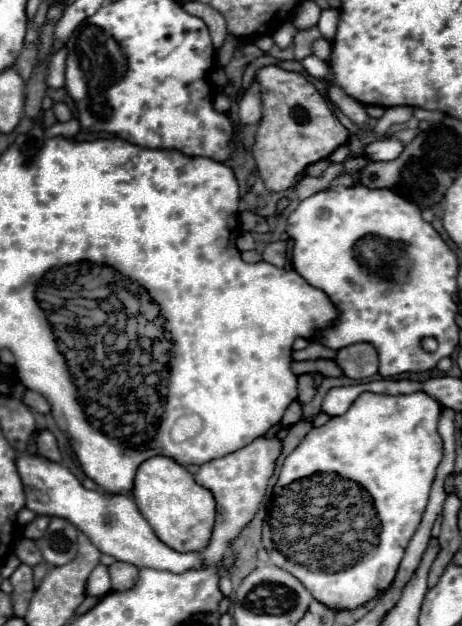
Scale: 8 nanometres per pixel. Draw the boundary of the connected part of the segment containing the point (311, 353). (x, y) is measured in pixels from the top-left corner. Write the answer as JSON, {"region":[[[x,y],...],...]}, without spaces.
{"region":[[[311,340],[307,348],[299,350],[299,352],[293,352],[293,360],[315,360],[315,358],[335,358],[337,352],[323,346],[321,342],[315,342]]]}

